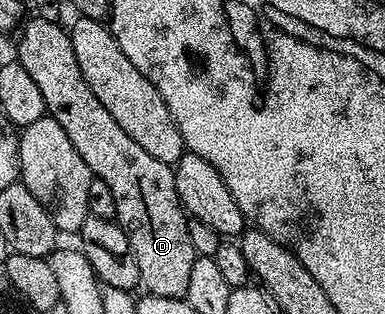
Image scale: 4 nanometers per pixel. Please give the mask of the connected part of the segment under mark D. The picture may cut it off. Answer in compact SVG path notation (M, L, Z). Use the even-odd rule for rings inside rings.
M30 17L20 27L21 39L17 42L16 61L20 62L23 68L27 68L31 80L35 80L39 93L43 96L48 117L59 120L63 124L63 132L75 144L75 152L83 156L83 164L93 173L95 178L103 180L111 193L115 195L115 219L117 225L123 228L127 240L131 240L131 252L135 252L135 261L139 264L139 276L141 286L155 296L167 296L168 298L184 298L187 292L187 284L191 280L191 264L199 255L191 244L189 235L190 219L187 217L184 208L181 207L179 196L175 192L175 176L173 166L163 160L155 160L151 152L143 152L115 119L111 112L99 104L95 92L87 88L87 80L83 80L83 72L79 72L79 64L75 61L75 48L71 48L69 31L61 22L52 22L42 18Z

